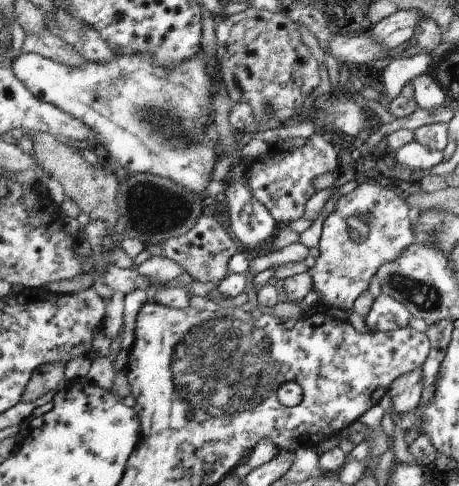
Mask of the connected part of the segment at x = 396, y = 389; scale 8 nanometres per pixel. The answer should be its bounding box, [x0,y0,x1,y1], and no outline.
[388,367,422,415]

